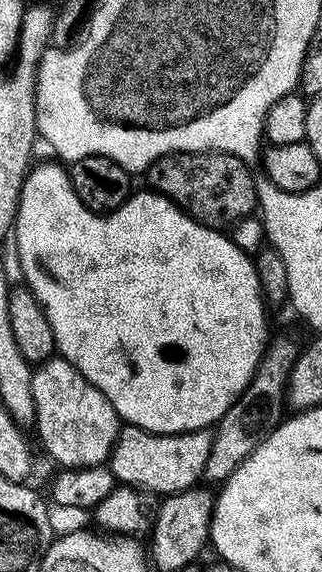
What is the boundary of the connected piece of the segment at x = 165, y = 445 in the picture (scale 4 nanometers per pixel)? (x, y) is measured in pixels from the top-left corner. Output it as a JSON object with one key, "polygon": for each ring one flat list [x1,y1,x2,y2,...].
{"polygon":[[127,425,116,437,109,466,120,484,166,497,187,491,203,479,205,461,209,461,209,449,213,449,213,434,207,429,176,435,154,435,152,431]]}

